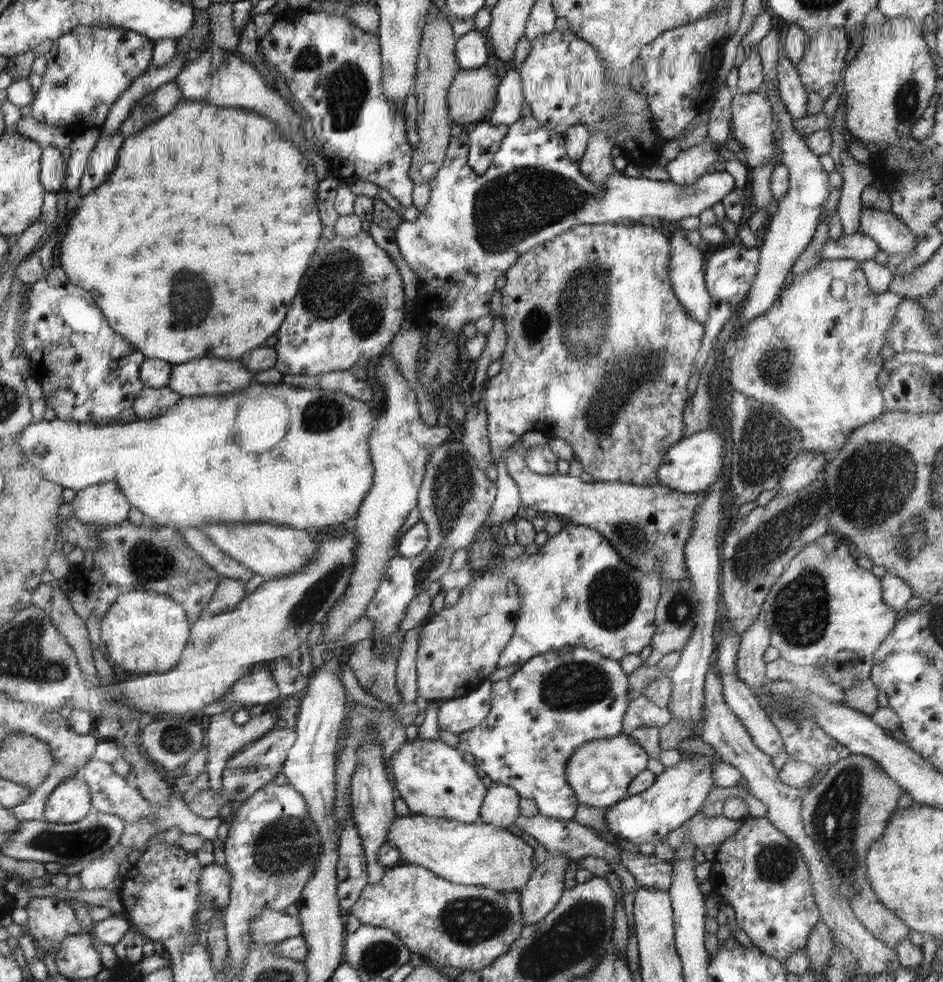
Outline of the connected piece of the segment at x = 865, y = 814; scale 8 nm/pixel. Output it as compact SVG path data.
M851 753L829 768L820 782L805 793L801 804L805 831L815 842L820 860L827 864L831 883L837 884L835 895L848 899L868 932L893 949L909 938L911 928L878 900L868 882L865 856L870 844L882 836L903 793L903 788L876 764L876 760Z

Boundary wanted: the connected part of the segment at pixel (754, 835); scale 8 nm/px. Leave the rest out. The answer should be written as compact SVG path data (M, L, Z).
M748 816L740 830L716 849L708 879L719 900L734 908L738 928L744 930L763 953L778 961L786 960L795 950L804 949L821 914L813 895L807 864L797 846L766 817Z

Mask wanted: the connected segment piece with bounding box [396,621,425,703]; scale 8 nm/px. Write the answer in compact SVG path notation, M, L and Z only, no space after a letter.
M425 621L420 622L420 626L412 628L405 634L403 645L400 647L400 654L397 660L396 684L402 697L402 702L415 702L419 696L417 691L417 668L416 655L419 649L422 627Z

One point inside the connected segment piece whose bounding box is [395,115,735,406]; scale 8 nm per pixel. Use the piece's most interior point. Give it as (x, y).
(476, 225)

